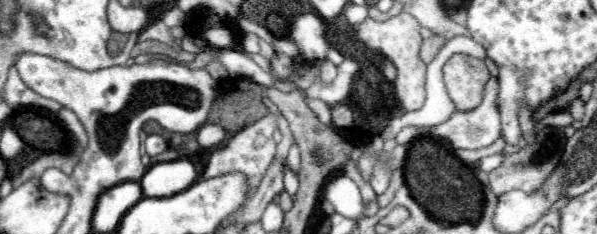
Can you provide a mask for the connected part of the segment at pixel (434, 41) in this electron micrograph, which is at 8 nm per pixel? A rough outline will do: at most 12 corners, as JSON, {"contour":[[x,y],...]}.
{"contour":[[432,34],[424,40],[420,56],[426,64],[434,60],[446,38]]}

